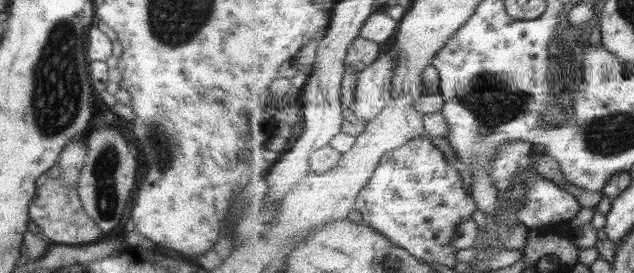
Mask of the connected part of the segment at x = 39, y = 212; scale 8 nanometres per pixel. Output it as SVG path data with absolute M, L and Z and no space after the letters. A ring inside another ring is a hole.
M48 170L35 180L35 197L28 205L28 216L53 244L87 245L97 242L103 234L97 224L85 215L76 190L69 190L59 176L51 178Z

